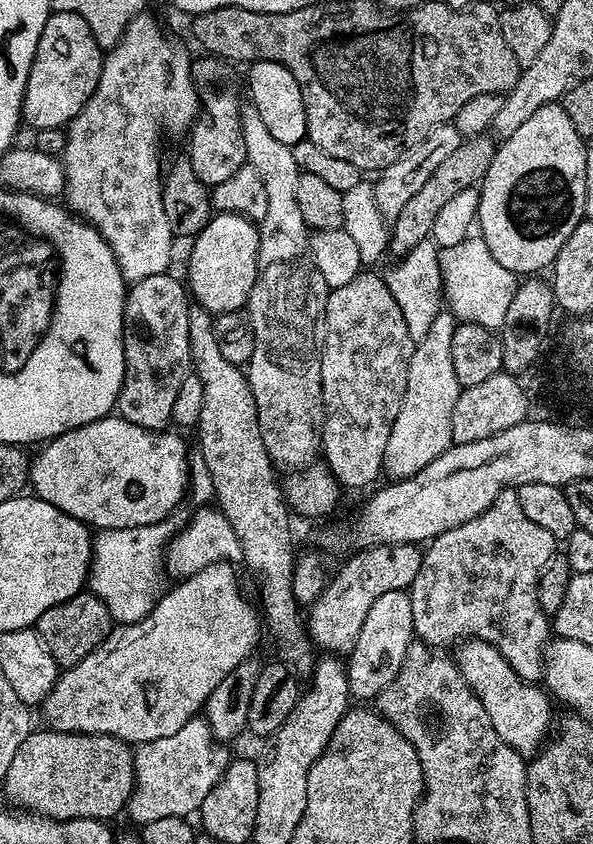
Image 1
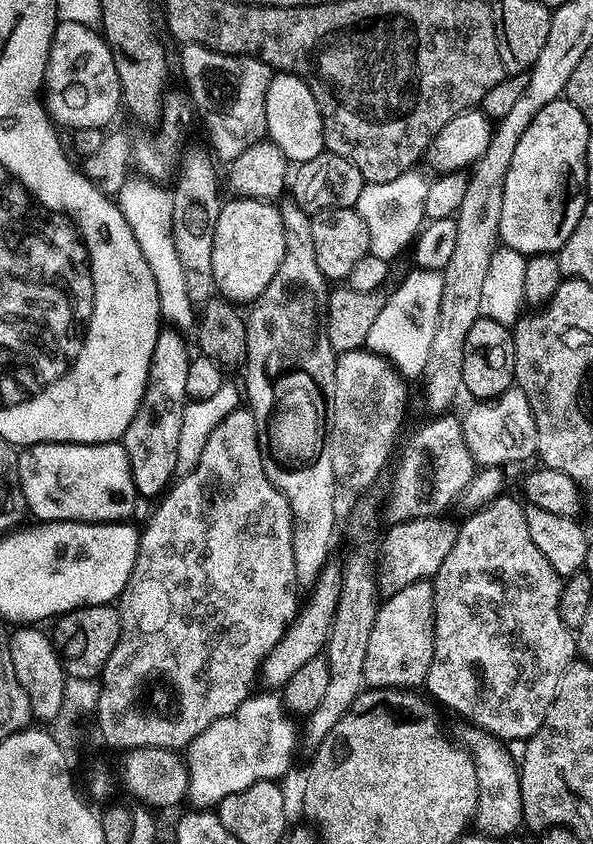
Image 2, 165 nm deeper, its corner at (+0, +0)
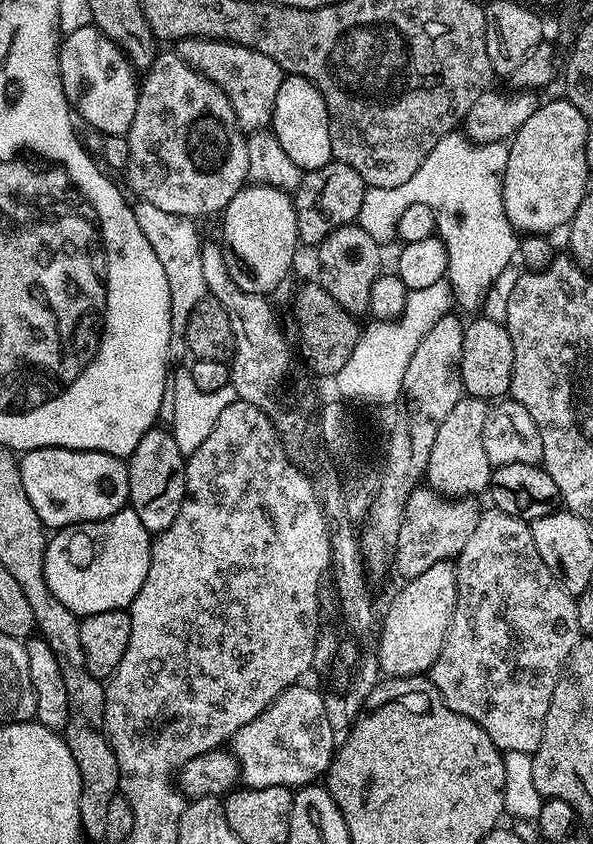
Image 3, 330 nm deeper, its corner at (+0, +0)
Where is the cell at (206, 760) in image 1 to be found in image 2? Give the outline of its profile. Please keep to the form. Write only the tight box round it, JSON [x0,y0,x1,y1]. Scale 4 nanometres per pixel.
[186,694,298,810]

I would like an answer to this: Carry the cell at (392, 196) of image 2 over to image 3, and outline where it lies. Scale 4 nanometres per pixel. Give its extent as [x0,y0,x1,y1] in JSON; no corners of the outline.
[356,130,518,314]

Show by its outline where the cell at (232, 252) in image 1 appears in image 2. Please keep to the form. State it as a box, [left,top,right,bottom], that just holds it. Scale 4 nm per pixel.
[210,198,286,306]

